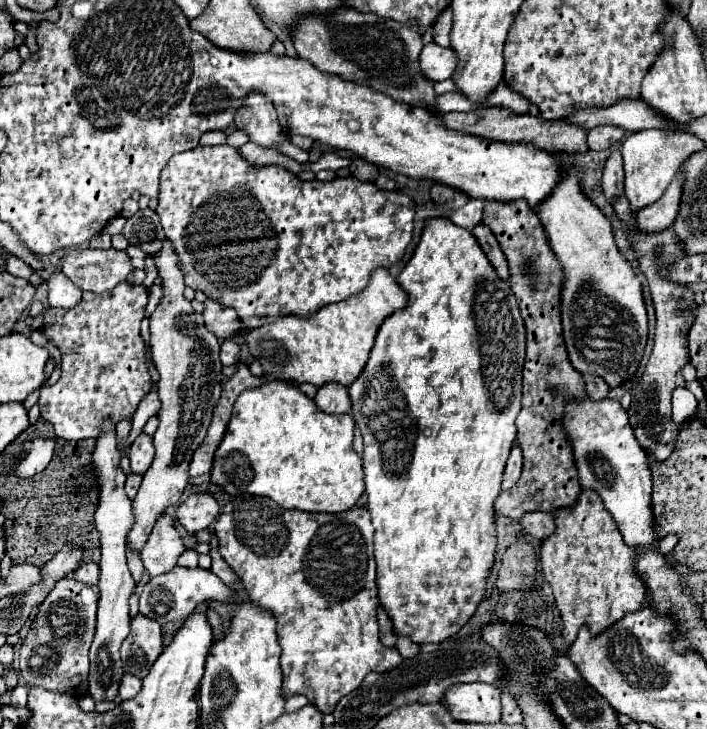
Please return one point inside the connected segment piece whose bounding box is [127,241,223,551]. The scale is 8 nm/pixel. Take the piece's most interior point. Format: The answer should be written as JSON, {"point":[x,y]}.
{"point":[187,358]}

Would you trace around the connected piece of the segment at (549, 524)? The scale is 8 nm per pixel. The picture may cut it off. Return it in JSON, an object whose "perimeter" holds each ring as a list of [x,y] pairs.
{"perimeter":[[[531,511],[531,513],[525,513],[521,519],[519,519],[521,527],[537,537],[537,539],[545,539],[551,531],[553,531],[553,515],[551,513],[543,513],[543,511]]]}

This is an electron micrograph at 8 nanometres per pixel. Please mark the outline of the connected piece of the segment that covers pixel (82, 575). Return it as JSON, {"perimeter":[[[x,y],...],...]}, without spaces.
{"perimeter":[[[83,563],[73,573],[75,573],[75,579],[85,585],[97,585],[97,581],[99,581],[99,565],[97,563]]]}

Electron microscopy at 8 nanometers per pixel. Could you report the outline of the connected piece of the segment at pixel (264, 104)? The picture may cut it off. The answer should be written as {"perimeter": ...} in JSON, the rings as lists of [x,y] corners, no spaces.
{"perimeter":[[[249,93],[247,103],[239,107],[235,115],[235,127],[247,133],[251,143],[275,149],[287,157],[293,157],[299,163],[307,163],[309,153],[291,145],[291,141],[283,135],[275,107],[267,97],[259,93]]]}

